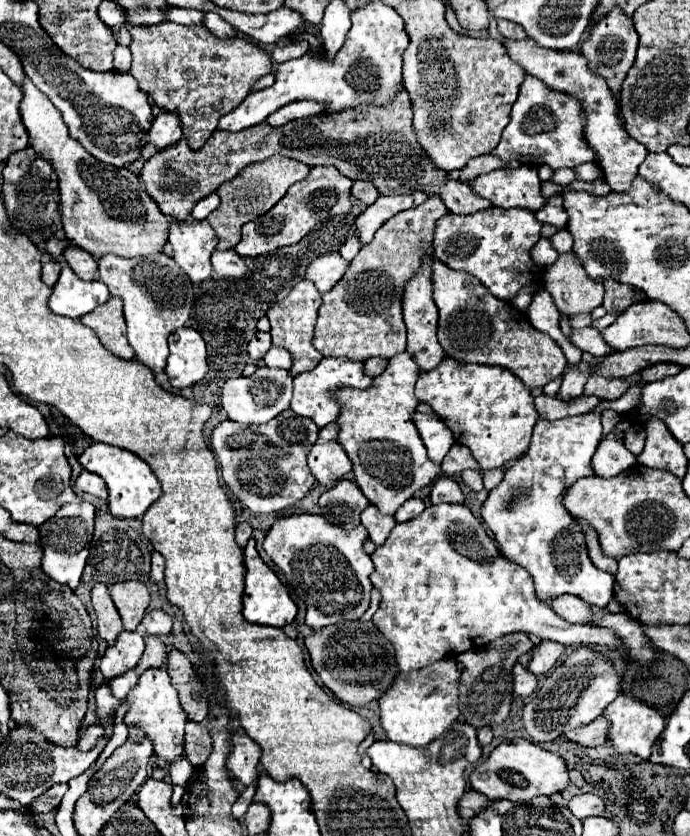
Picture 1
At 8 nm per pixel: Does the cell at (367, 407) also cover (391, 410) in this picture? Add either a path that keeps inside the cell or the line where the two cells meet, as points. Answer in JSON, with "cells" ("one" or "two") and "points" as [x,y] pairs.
{"cells":"one","points":[[374,409]]}

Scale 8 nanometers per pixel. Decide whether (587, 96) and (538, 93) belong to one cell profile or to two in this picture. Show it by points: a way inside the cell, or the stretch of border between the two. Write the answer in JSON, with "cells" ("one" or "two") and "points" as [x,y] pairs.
{"cells":"two","points":[[527,73],[542,80],[550,90],[563,92],[578,99],[582,112],[585,114],[584,138],[588,146],[595,152],[595,161]]}

